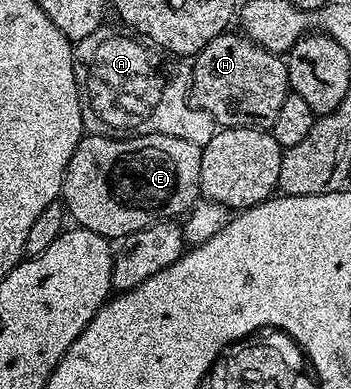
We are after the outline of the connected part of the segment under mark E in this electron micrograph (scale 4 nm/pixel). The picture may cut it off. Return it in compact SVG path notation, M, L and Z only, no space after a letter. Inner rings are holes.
M86 133L65 169L60 201L82 230L120 240L156 222L176 219L201 198L201 147L175 136L148 134L138 138L104 138Z

